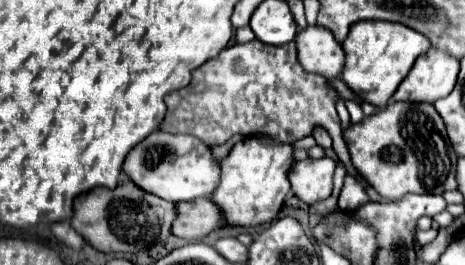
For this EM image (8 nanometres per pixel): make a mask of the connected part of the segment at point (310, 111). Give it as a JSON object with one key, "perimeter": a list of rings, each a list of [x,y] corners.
{"perimeter":[[[252,40],[248,44],[234,44],[232,48],[224,48],[216,58],[204,62],[200,68],[192,72],[192,82],[176,92],[170,92],[166,96],[166,118],[158,126],[158,130],[170,132],[170,134],[192,134],[198,140],[202,140],[206,146],[218,146],[230,140],[234,134],[242,136],[268,136],[278,144],[292,144],[300,140],[302,136],[311,135],[314,128],[321,126],[328,130],[332,138],[332,148],[338,154],[338,158],[346,164],[348,174],[360,178],[350,162],[348,148],[342,140],[342,128],[340,118],[334,108],[334,102],[338,100],[338,92],[328,84],[324,76],[306,72],[298,58],[296,58],[296,44],[288,42],[282,46],[268,46],[260,40]]]}

